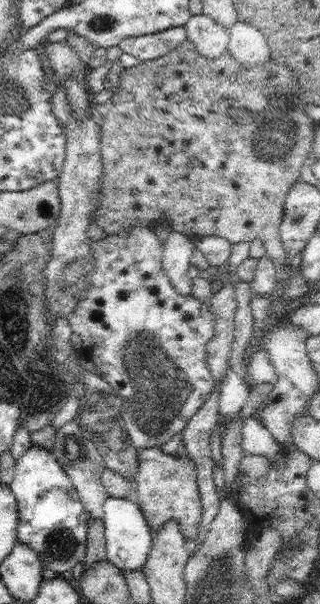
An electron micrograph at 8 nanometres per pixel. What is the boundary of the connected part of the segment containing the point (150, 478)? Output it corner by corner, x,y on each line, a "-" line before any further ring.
154,446
139,449
138,463
140,466
138,466
133,495
146,517
146,522
156,531
166,521
176,519
187,542
189,544
194,542
194,539
198,538
202,516
194,459
188,454
184,456
166,454
161,446

